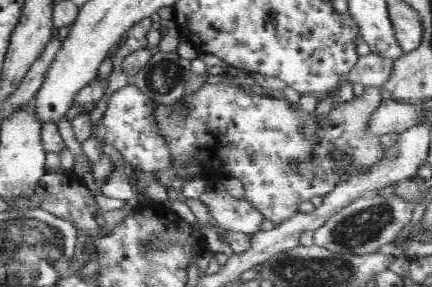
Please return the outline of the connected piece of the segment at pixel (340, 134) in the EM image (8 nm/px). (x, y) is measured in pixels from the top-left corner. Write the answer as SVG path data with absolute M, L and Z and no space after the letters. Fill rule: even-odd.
M204 83L196 92L185 96L184 104L179 101L168 106L156 104L154 111L165 140L169 141L172 168L176 171L183 168L189 158L196 158L203 165L213 165L214 160L215 169L237 177L243 183L246 200L263 219L273 222L273 227L301 213L301 202L309 202L311 197L323 199L331 194L353 171L361 174L371 170L387 151L387 147L381 144L381 137L375 136L371 130L372 113L387 97L380 87L366 87L361 97L334 104L325 123L317 121L314 111L303 111L300 107L293 109L287 99L258 95L227 83ZM345 157L349 158L348 166L343 164Z

